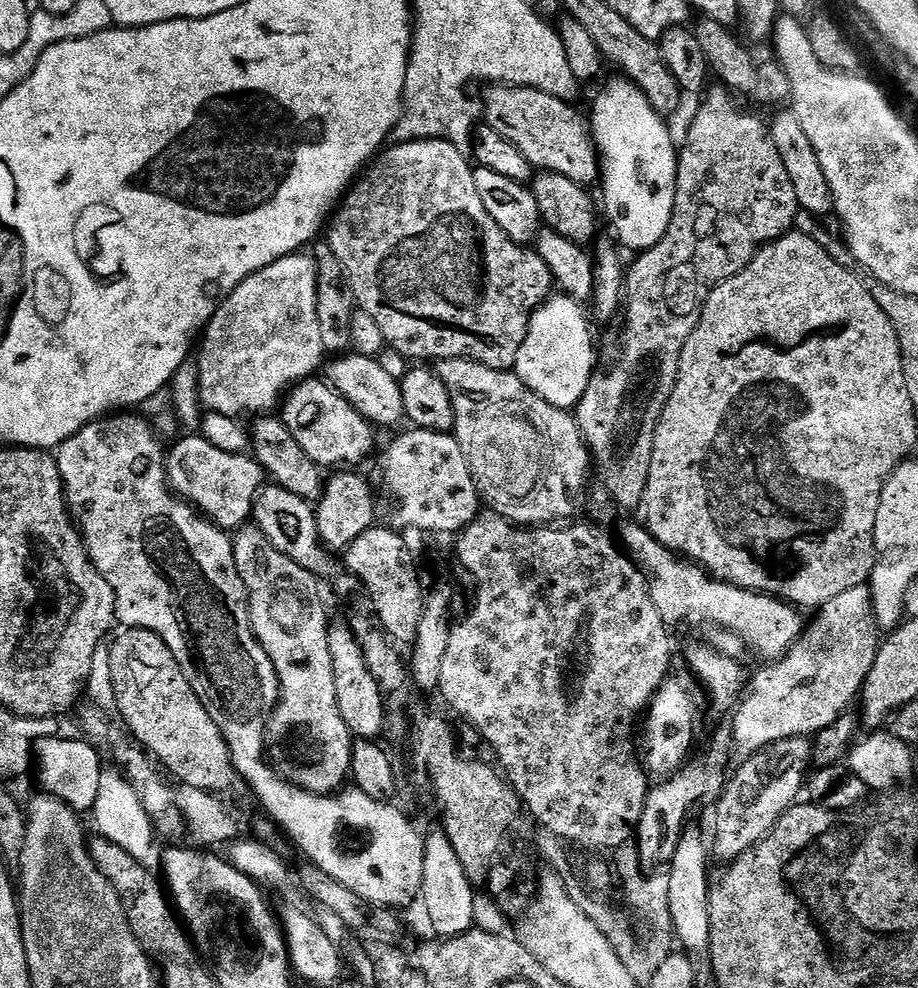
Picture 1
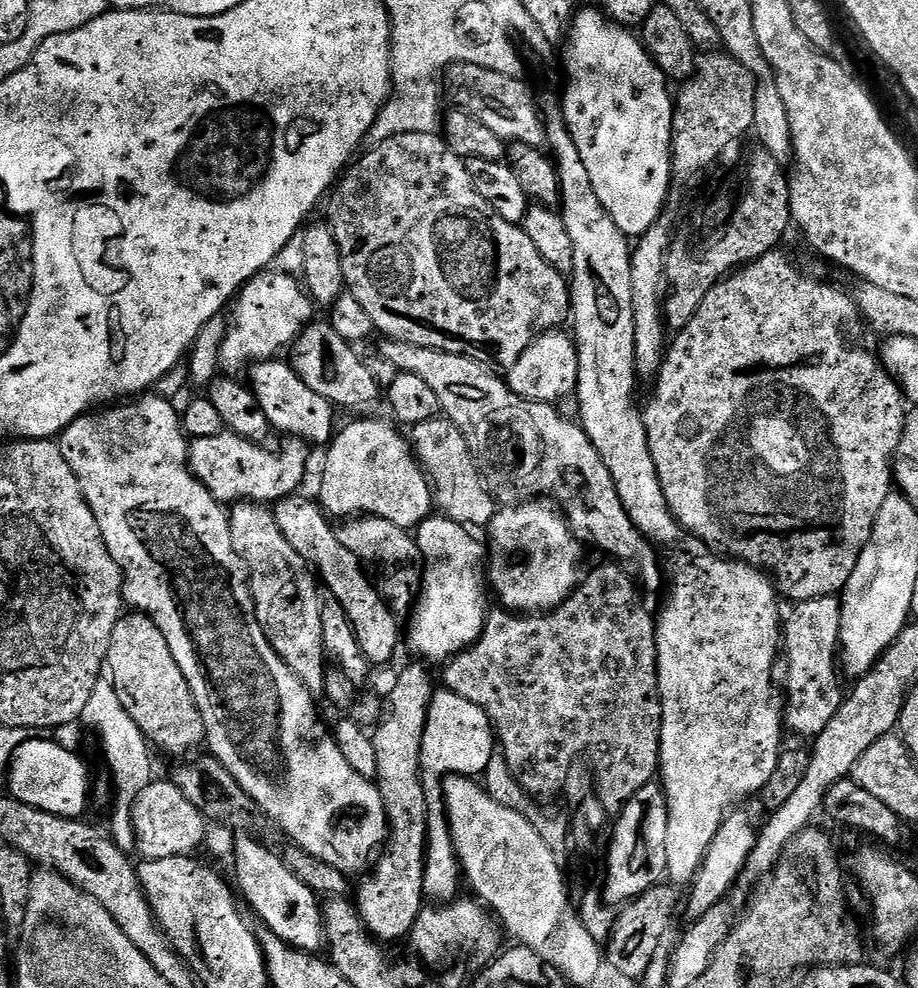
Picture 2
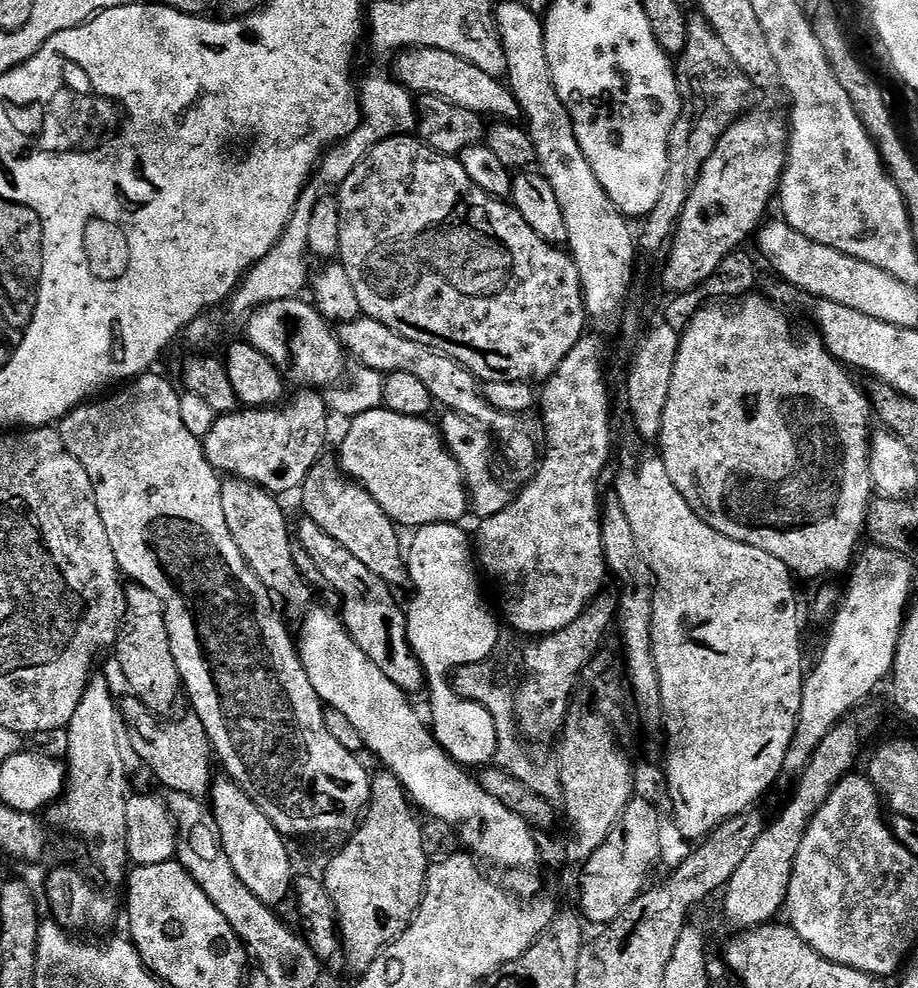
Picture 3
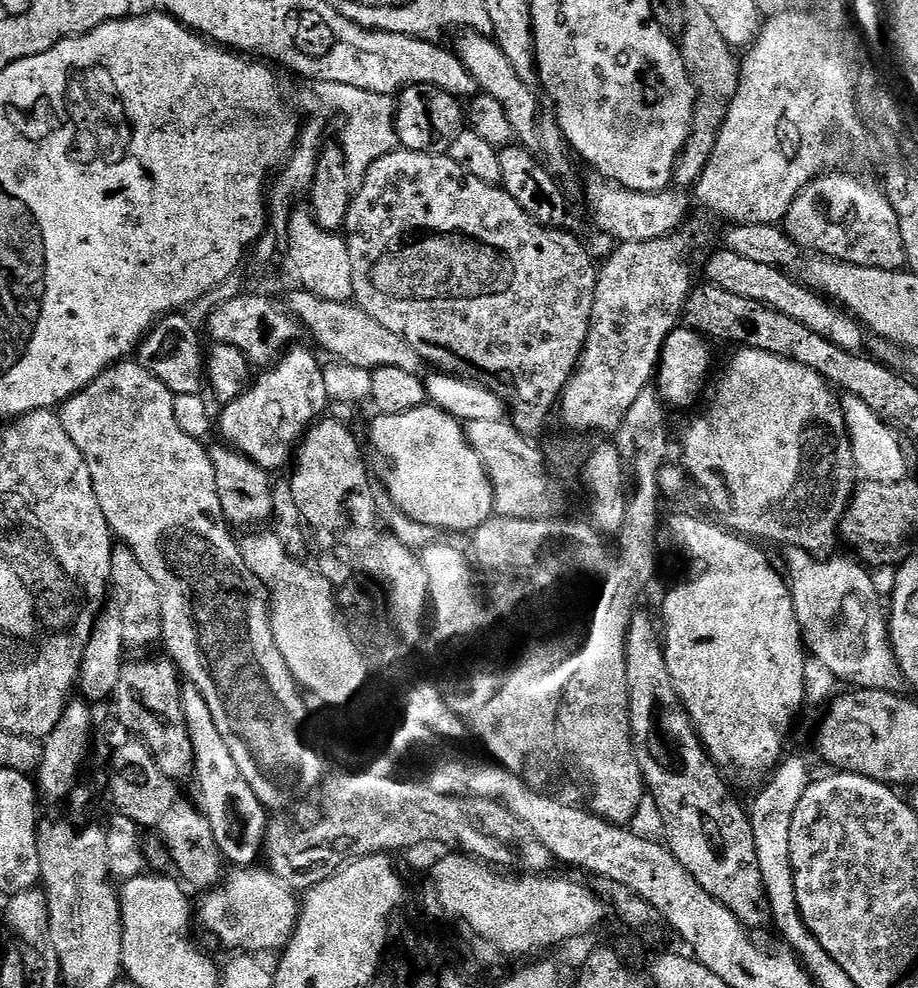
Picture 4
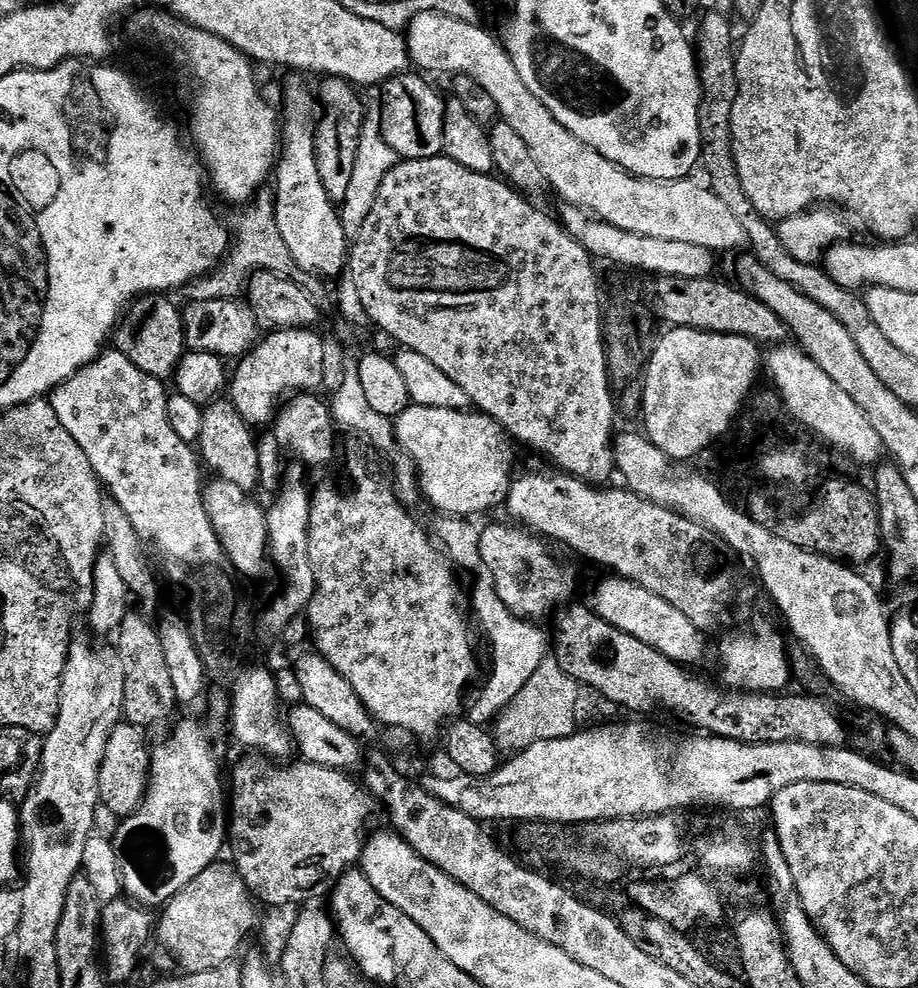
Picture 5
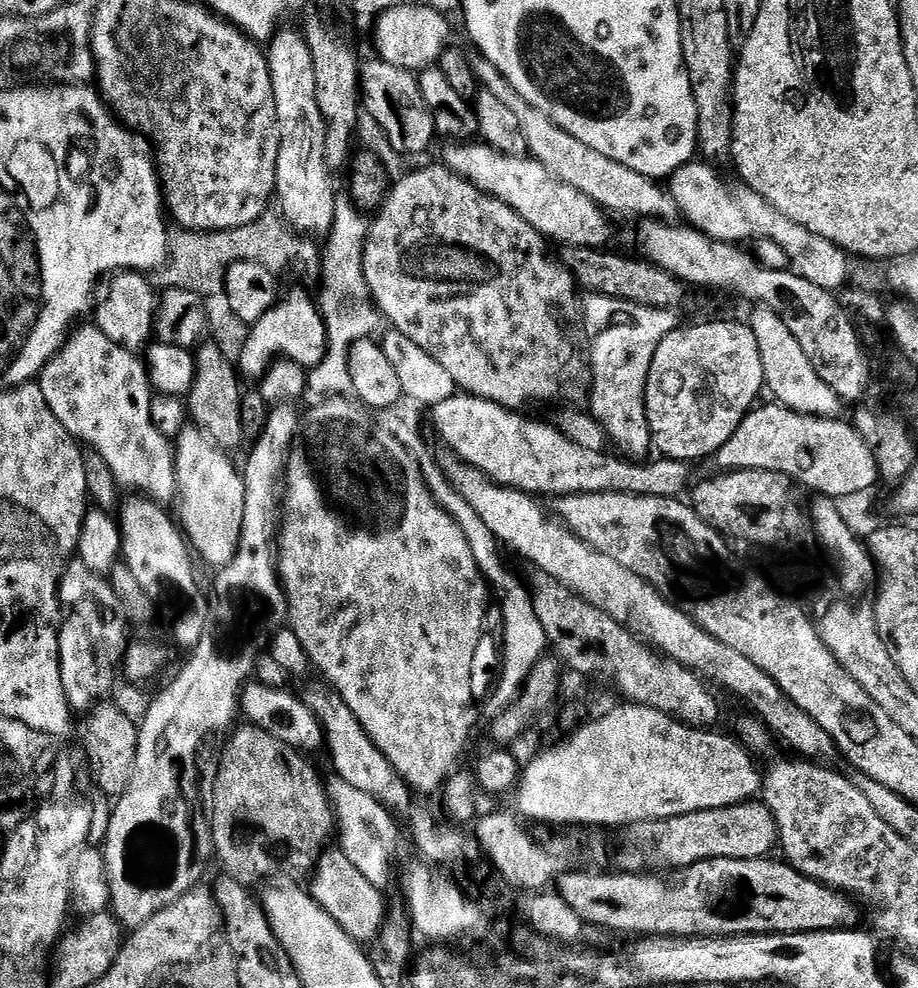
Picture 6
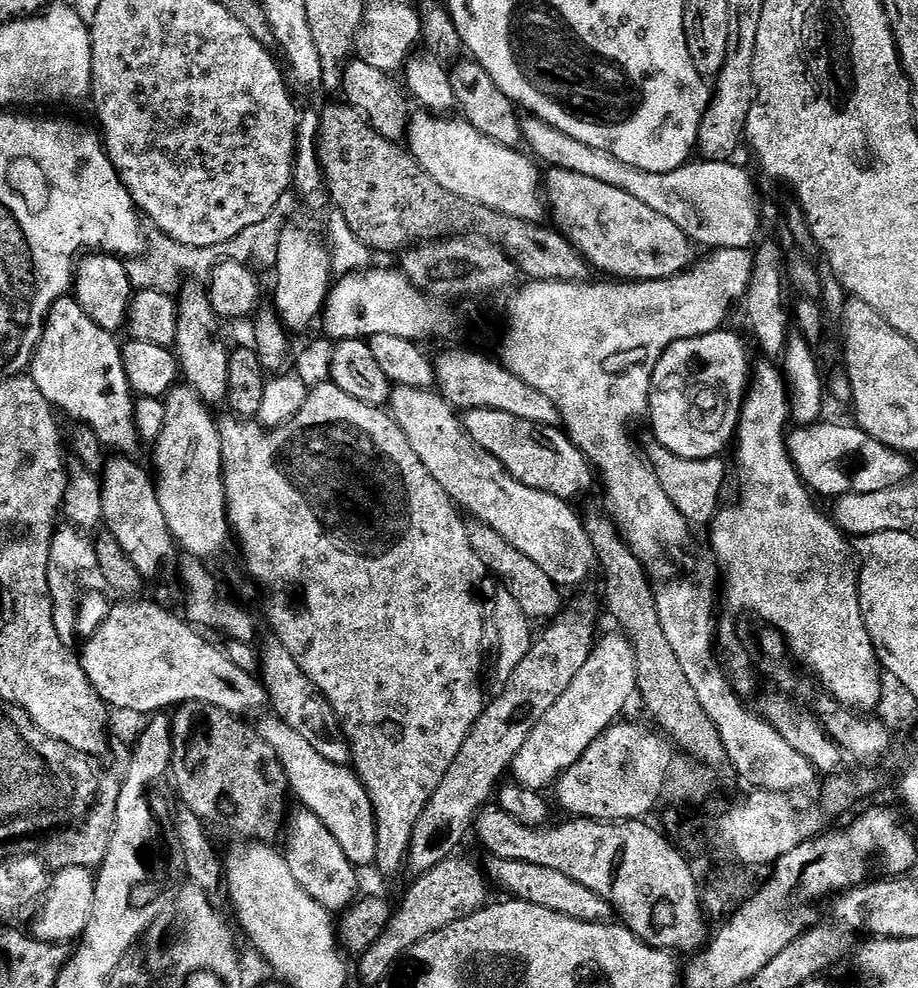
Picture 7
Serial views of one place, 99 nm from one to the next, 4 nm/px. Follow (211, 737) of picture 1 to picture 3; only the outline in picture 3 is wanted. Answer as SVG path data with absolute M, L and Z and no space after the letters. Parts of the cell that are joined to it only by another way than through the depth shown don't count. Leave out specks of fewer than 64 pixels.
M129 583L124 598L124 623L120 625L120 635L116 637L114 645L120 672L128 683L127 691L131 695L137 696L157 716L167 717L171 713L168 711L176 704L176 695L181 695L182 685L180 671L170 650L164 604L158 594L150 594L150 590L146 590L141 584Z

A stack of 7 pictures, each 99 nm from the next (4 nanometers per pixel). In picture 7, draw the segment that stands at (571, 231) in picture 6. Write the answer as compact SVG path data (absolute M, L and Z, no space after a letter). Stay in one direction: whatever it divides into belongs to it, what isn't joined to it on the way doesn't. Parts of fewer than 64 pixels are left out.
M425 110L413 111L408 121L406 147L422 166L422 170L426 170L426 174L430 174L430 178L442 186L442 190L450 190L450 194L458 198L469 200L472 204L481 204L510 218L522 218L532 224L539 224L545 219L546 192L542 187L541 165L531 155L523 156L520 148L507 148L494 142L494 138L486 138L486 134L474 130L468 120L449 118L447 115L434 116Z

